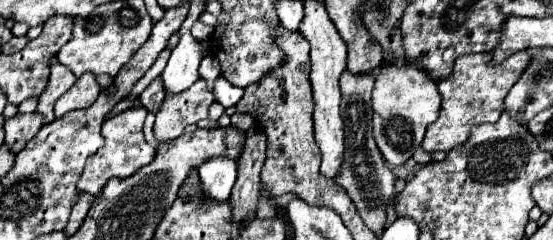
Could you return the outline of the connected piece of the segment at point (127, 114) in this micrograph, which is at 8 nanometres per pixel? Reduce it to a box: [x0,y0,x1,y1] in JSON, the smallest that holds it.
[78,106,156,196]

